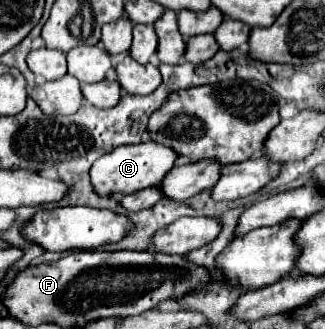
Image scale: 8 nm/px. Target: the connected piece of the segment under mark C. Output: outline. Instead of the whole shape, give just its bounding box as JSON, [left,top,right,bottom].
[89,141,177,197]

